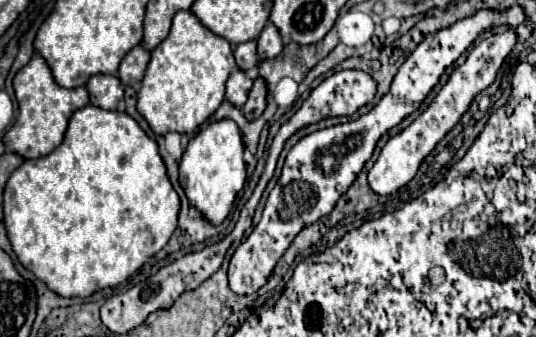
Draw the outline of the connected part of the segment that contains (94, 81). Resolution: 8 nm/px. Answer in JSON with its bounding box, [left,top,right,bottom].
[87,75,123,111]

